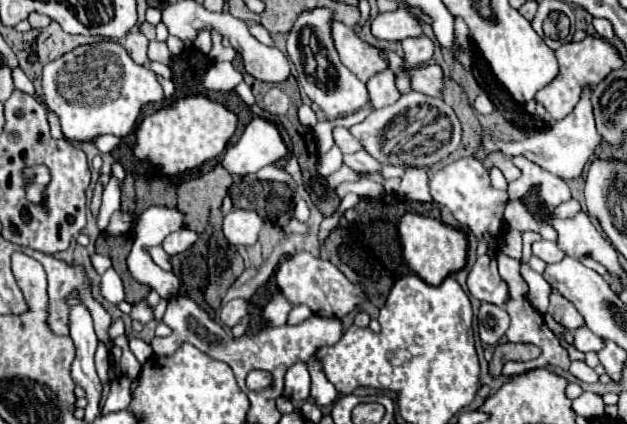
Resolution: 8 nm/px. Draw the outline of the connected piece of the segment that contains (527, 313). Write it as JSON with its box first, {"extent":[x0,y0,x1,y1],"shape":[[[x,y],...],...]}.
{"extent":[497,252,569,376],"shape":[[[499,252],[499,256],[497,256],[497,262],[499,262],[499,274],[501,274],[501,278],[507,282],[507,286],[509,286],[509,300],[507,300],[507,304],[505,304],[505,310],[507,310],[507,314],[511,316],[511,326],[509,326],[509,330],[507,330],[507,340],[509,342],[525,342],[525,344],[535,344],[535,346],[539,346],[543,352],[541,352],[541,356],[537,358],[537,360],[529,360],[529,362],[505,362],[505,366],[503,366],[503,376],[513,376],[513,374],[521,374],[521,372],[527,372],[527,370],[531,370],[531,368],[535,368],[535,366],[559,366],[559,368],[569,368],[569,354],[567,354],[567,350],[561,346],[561,342],[559,342],[559,338],[547,328],[547,324],[545,324],[545,320],[543,320],[543,314],[527,300],[527,284],[525,284],[525,280],[521,278],[521,274],[519,274],[519,260],[513,260],[513,258],[509,258],[509,256],[505,256],[503,252]]]}

